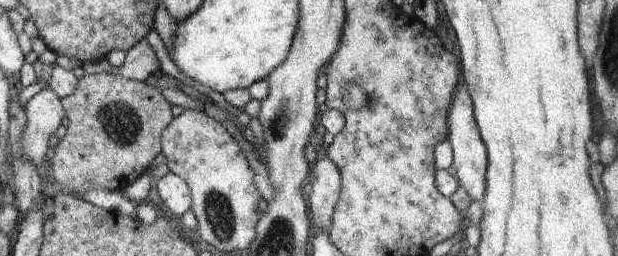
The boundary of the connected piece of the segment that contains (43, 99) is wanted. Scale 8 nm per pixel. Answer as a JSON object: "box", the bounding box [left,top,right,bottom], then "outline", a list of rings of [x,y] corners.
{"box":[21,87,65,167],"outline":[[[49,87],[34,94],[24,107],[28,118],[27,128],[21,139],[23,154],[39,167],[45,155],[50,155],[48,138],[52,133],[61,133],[61,123],[65,116],[61,97]]]}

